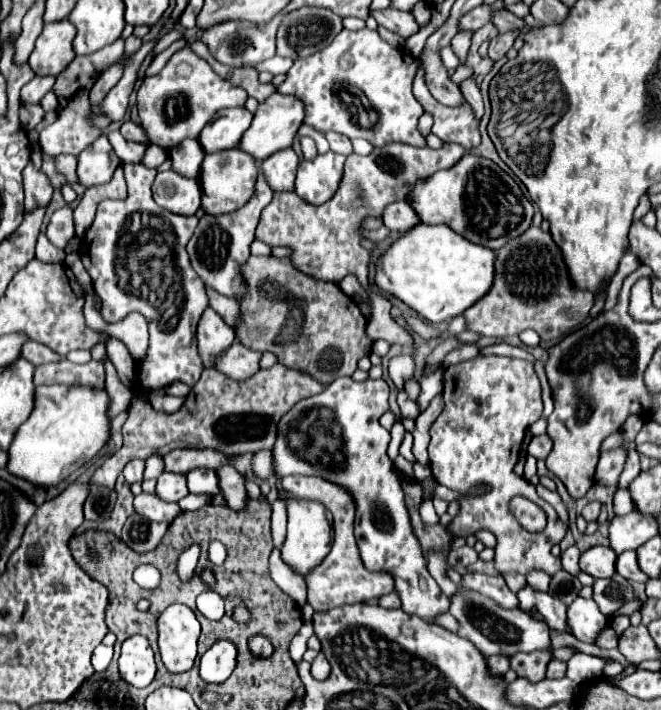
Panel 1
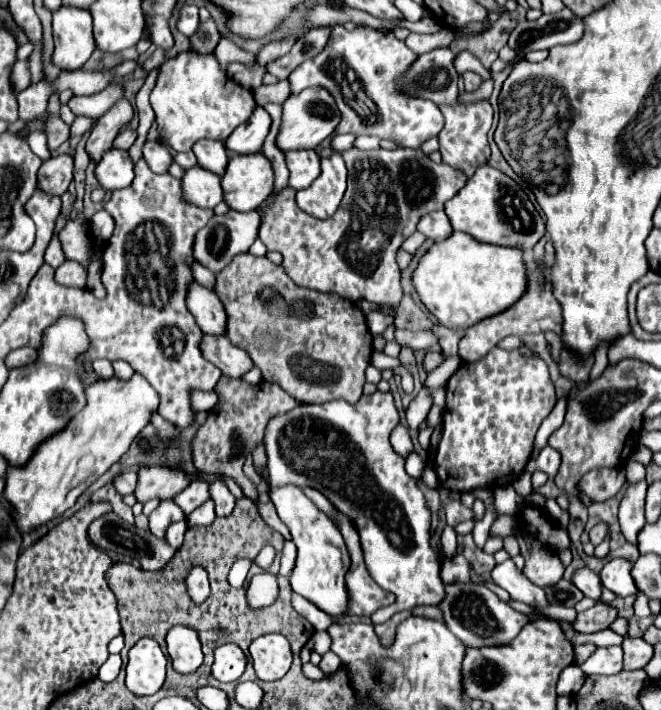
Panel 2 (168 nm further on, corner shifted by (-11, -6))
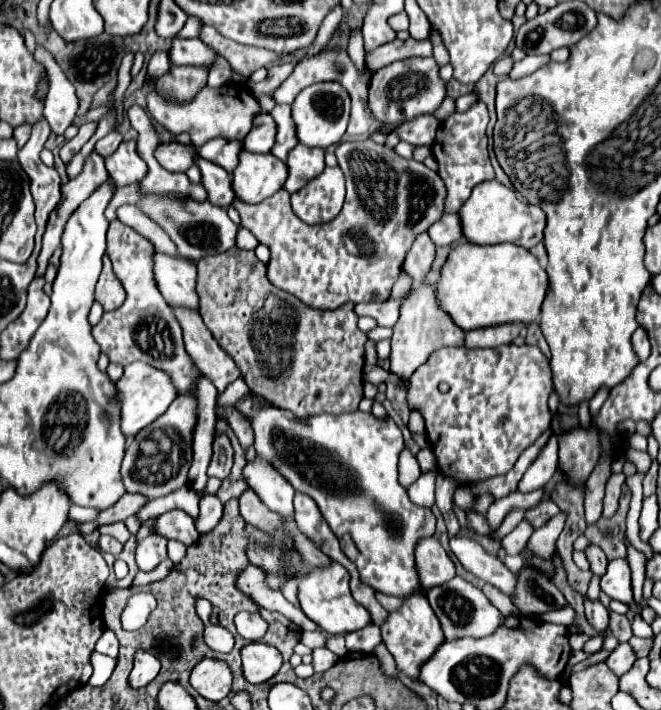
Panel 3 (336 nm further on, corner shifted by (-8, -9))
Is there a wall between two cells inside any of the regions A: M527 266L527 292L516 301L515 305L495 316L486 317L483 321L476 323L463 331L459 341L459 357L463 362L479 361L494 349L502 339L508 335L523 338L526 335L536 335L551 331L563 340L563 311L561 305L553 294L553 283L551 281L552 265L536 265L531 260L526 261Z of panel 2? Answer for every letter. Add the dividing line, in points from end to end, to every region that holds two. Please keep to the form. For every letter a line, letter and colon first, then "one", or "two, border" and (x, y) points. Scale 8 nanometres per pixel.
A: one

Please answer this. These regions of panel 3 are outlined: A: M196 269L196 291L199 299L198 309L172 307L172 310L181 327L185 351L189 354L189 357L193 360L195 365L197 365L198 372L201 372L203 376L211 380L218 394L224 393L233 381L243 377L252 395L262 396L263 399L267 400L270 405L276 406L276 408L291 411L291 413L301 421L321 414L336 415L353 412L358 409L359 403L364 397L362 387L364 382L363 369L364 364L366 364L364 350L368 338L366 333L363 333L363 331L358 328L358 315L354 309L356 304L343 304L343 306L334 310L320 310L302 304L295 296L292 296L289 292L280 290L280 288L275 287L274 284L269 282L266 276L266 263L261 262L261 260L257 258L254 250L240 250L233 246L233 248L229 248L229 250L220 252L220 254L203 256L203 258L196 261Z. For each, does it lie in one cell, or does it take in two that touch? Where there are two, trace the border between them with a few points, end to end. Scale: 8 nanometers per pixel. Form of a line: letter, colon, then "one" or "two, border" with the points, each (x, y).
A: two, border (198, 309), (197, 311), (206, 329), (232, 360), (239, 370), (240, 376)

